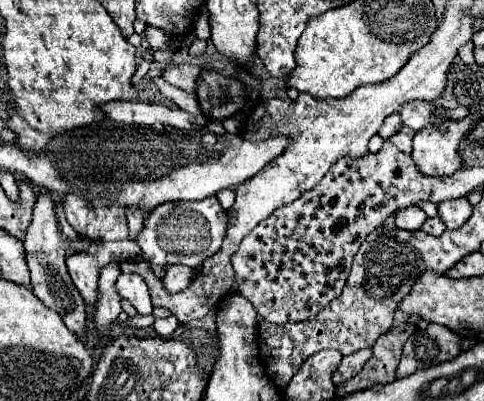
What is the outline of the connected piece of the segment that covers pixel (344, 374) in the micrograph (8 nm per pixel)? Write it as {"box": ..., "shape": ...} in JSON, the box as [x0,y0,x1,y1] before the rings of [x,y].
{"box":[333,350,371,384],"shape":[[[357,350],[357,352],[349,354],[349,356],[343,356],[339,368],[335,370],[333,382],[341,384],[341,382],[353,378],[363,368],[363,364],[369,360],[369,356],[371,356],[371,350]]]}

